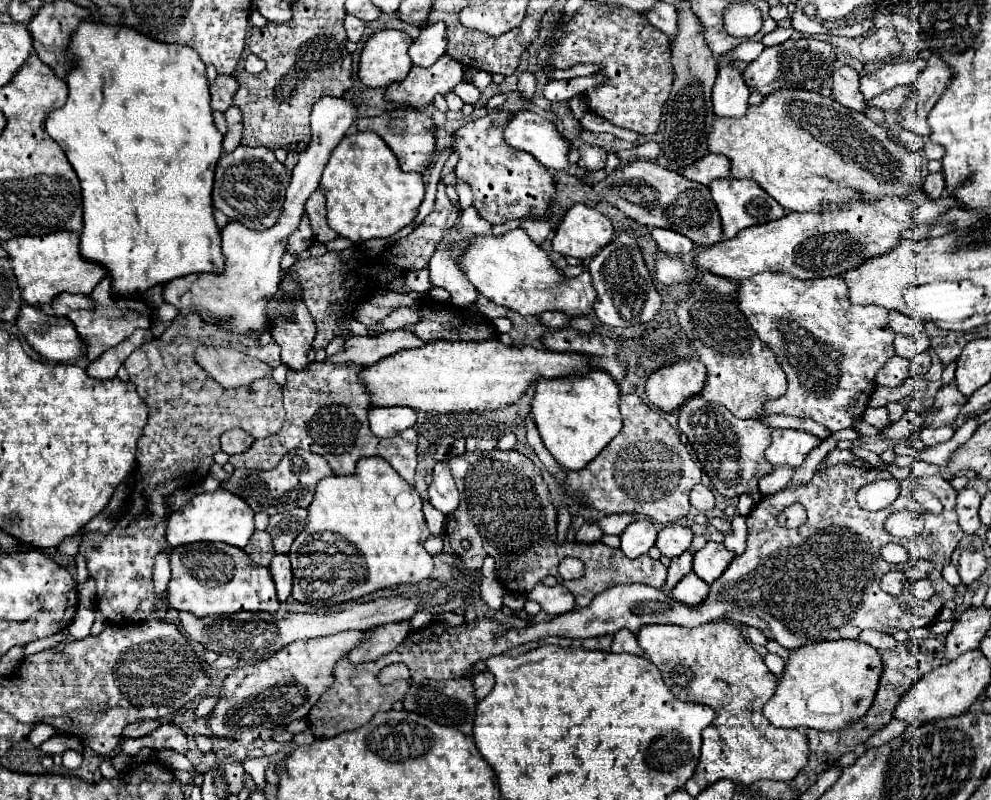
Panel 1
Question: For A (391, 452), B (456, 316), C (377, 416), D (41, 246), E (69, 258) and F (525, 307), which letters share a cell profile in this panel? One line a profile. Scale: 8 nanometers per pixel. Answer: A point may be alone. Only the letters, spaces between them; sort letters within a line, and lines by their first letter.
A
B
C
D E
F

